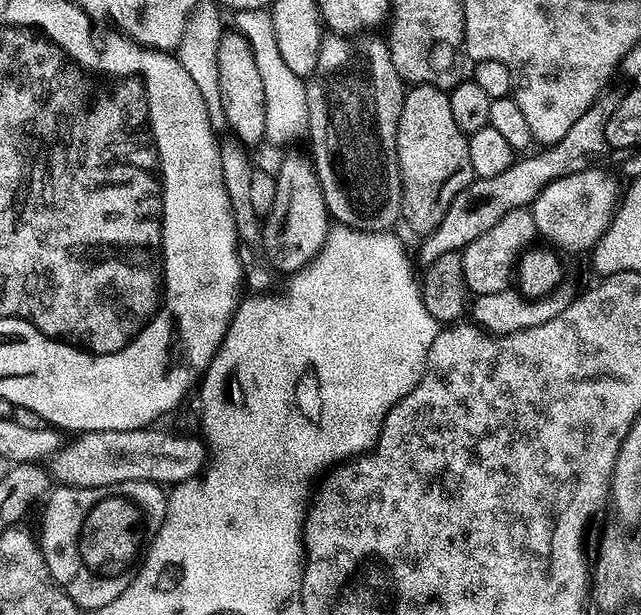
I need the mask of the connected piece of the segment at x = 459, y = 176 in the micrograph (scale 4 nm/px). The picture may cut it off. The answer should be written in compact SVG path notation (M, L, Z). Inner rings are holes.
M413 84L400 100L396 153L402 186L402 220L419 234L434 231L446 215L446 210L462 190L474 179L470 166L468 136L458 130L450 110L448 92L433 84Z

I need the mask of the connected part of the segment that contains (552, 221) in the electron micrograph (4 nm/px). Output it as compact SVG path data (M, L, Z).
M589 166L581 172L566 174L550 182L550 186L546 186L546 190L542 190L542 194L538 194L538 198L530 205L537 233L550 240L548 242L557 249L565 248L568 252L591 253L602 238L602 234L610 226L612 215L616 212L617 177L613 176L603 172L600 166Z

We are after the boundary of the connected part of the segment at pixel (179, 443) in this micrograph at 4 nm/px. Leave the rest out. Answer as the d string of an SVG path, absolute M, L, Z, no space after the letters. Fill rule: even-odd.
M149 426L134 430L79 433L79 436L73 439L76 441L69 441L67 446L61 448L58 453L58 461L60 460L59 483L70 488L101 488L122 482L150 482L161 486L175 486L184 480L191 480L193 476L201 475L210 456L205 441L199 435L196 435L197 437L179 436L176 432L159 432L158 429L159 427Z

